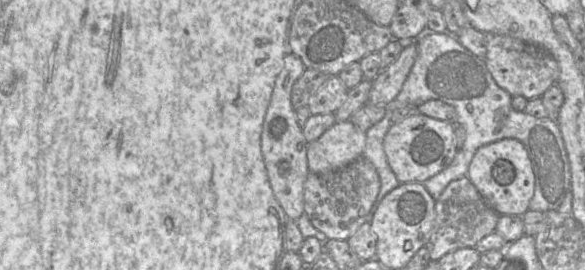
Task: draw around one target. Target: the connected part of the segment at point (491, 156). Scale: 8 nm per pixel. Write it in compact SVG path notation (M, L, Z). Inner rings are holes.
M506 138L480 147L472 158L467 177L498 214L522 216L529 210L535 176L528 152L520 141Z

